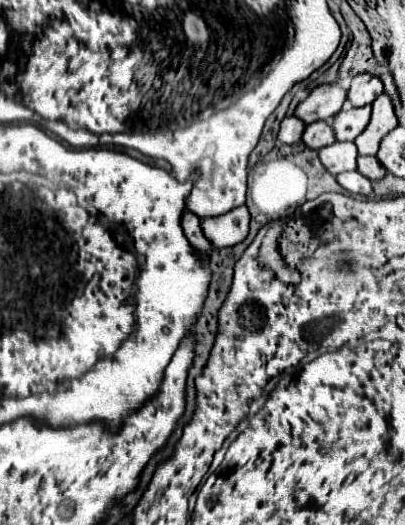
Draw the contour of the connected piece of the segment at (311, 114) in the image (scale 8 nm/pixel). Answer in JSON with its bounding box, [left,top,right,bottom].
[294,84,346,124]

